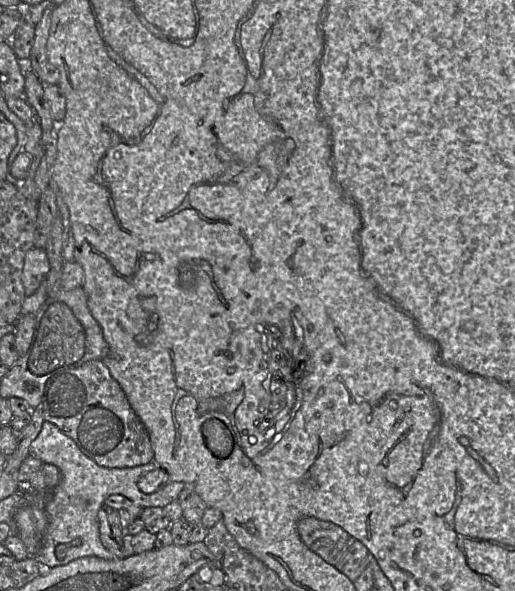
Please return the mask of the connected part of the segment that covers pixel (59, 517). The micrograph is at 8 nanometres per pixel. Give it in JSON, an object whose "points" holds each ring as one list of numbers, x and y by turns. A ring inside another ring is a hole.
{"points":[[45,421,38,436,29,447,30,455,37,457,42,463,55,465,61,472,61,481,52,489,50,499,44,503,48,516,48,524,43,536,42,546,34,559,43,567,51,569,67,565,73,560,95,556,112,560,117,559,101,542,99,535,98,511,111,495,122,495,141,508,165,507,177,500,185,483,168,481,155,492,145,493,139,486,139,479,146,473,160,468,154,460,148,464,126,468,107,468,99,466,84,455,76,443,65,435,56,425],[59,544,67,544,66,556,58,559,55,551]]}

